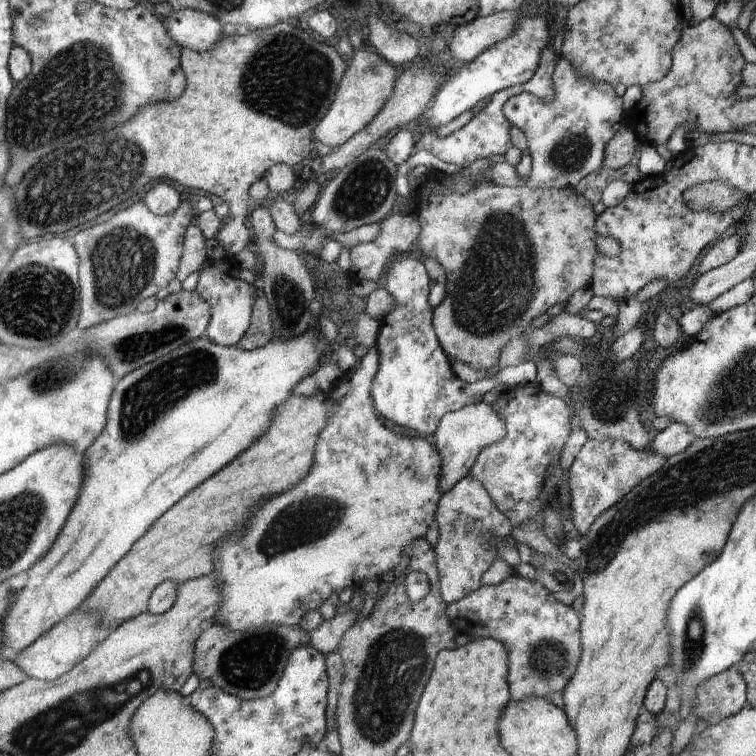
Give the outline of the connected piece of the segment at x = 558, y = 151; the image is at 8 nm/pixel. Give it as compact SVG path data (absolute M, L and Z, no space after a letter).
M560 58L552 75L553 99L545 101L523 92L509 98L503 106L504 116L526 135L532 159L530 174L521 177L506 162L487 168L485 178L495 185L525 186L533 189L575 189L578 179L600 169L607 142L624 127L626 111L621 90L606 83L592 83L577 75L566 59Z

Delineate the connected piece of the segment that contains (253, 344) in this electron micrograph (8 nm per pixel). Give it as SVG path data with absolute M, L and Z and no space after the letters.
M260 294L254 301L251 314L251 323L245 335L235 344L236 347L251 351L267 345L274 340L275 330L271 321L269 302Z

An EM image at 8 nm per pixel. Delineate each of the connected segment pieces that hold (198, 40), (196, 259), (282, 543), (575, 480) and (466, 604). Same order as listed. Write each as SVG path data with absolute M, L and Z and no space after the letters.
M194 9L173 10L163 24L169 37L181 48L199 53L211 51L224 36L224 25L217 18Z
M192 222L186 229L183 242L183 253L176 273L176 278L184 282L188 276L200 271L208 260L206 238L196 222Z
M374 345L362 356L362 361L358 364L358 368L345 371L344 376L340 379L339 384L342 387L342 393L337 396L337 409L318 435L315 444L314 461L309 468L309 473L298 484L293 485L291 489L273 496L263 505L259 505L256 516L252 516L252 524L250 524L248 530L244 533L225 537L216 544L214 576L217 578L217 585L221 590L221 606L213 618L214 623L220 623L225 629L234 632L247 631L250 628L262 627L263 624L268 623L298 627L304 614L310 612L310 610L318 610L329 599L330 594L334 594L334 592L339 594L345 588L352 588L354 591L362 589L365 582L379 582L386 572L390 572L390 570L395 571L397 567L405 563L411 544L416 539L425 538L430 524L435 520L437 504L443 494L439 485L441 479L441 456L428 439L413 434L405 434L404 437L399 436L394 434L392 430L385 428L382 419L378 420L371 393L371 386L378 372L378 367L379 352L377 346Z
M589 439L580 448L567 474L569 484L569 508L572 524L582 538L589 534L590 525L609 508L622 500L628 492L638 486L645 478L652 476L664 466L668 459L648 452L636 450L622 439L608 439L602 442Z
M513 572L496 586L481 587L447 607L447 615L456 632L473 639L490 637L504 644L509 658L508 686L512 701L525 701L528 697L548 699L554 692L562 692L579 665L582 649L579 631L579 613L556 600L553 594L538 581L529 581Z

